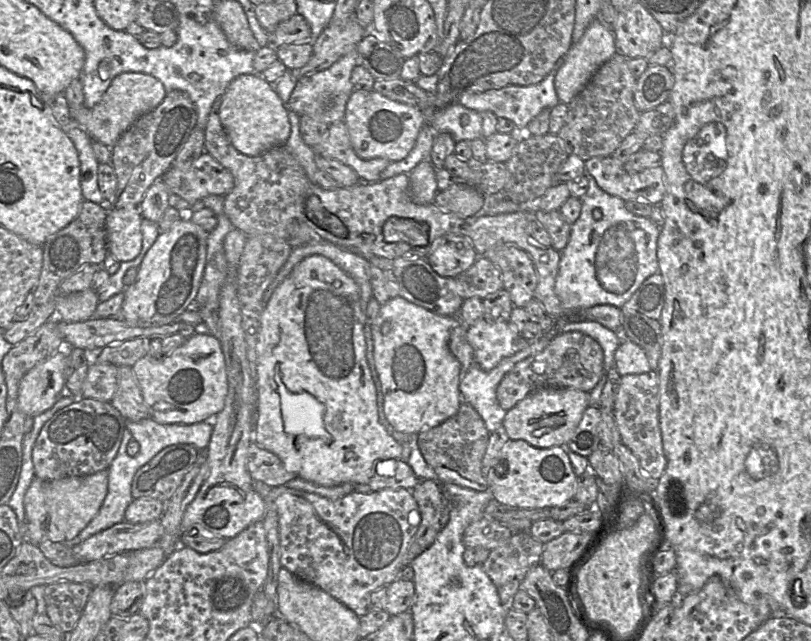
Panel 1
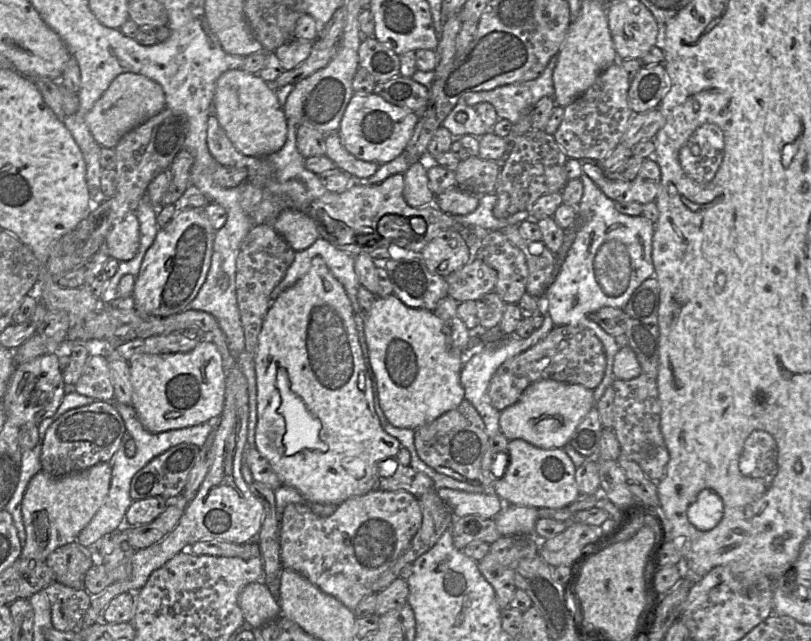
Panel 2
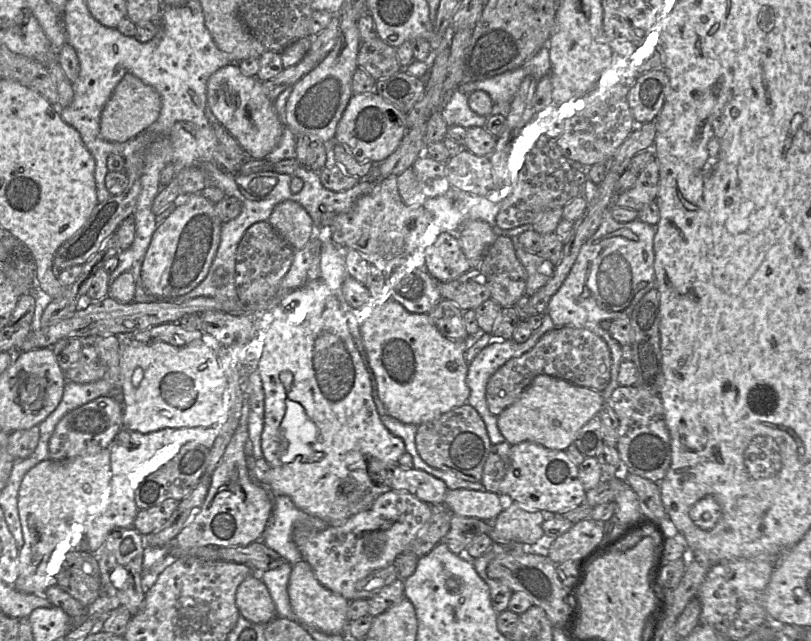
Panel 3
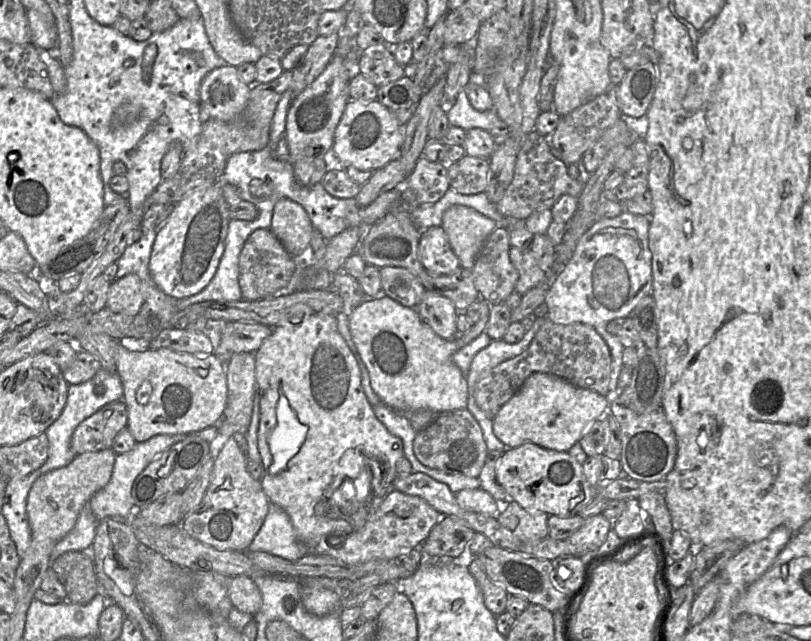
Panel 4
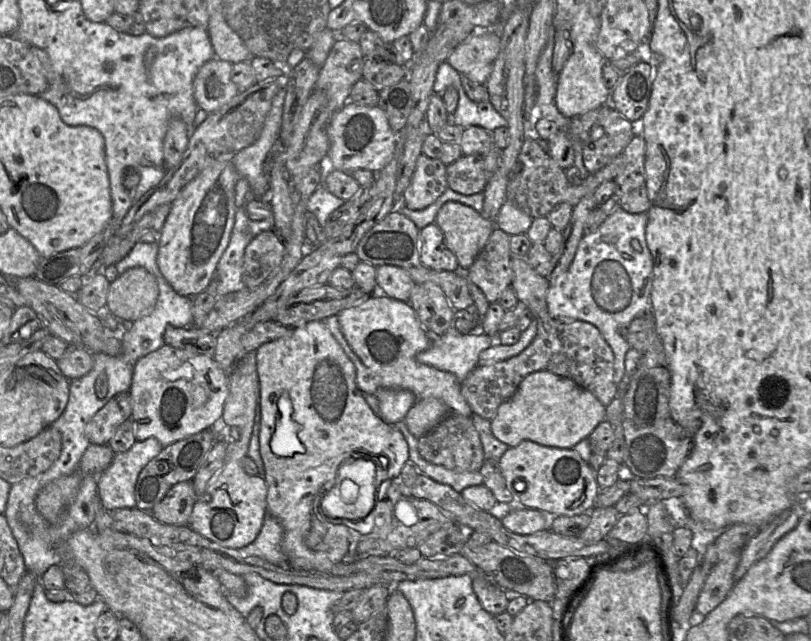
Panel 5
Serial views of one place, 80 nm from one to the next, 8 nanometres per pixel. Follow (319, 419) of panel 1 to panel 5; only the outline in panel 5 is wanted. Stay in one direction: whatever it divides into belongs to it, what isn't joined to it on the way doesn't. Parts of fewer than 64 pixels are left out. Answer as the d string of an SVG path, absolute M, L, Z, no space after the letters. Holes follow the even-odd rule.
M281 395L277 409L277 426L270 441L272 452L279 457L291 457L296 453L304 453L305 446L298 438L301 426L292 418L292 405L287 395Z

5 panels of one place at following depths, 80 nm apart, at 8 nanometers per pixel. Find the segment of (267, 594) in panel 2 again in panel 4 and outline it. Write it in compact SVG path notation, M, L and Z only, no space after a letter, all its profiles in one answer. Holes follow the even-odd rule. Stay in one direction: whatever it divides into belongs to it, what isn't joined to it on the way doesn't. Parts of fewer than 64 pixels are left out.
M231 577L228 593L233 606L241 612L255 615L262 607L262 595L253 577Z

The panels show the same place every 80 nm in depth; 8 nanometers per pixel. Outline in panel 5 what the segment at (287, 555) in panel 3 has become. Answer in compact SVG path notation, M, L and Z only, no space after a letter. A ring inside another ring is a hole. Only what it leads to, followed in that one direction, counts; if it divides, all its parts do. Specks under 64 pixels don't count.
M267 513L255 541L238 550L243 556L256 556L274 565L287 565L287 557L282 549L283 536L280 522Z

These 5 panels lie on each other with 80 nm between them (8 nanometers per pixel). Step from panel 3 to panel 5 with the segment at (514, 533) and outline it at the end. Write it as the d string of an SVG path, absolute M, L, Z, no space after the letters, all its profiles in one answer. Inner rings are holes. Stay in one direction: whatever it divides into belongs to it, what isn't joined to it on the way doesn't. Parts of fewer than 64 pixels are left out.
M517 507L517 509L513 509L507 515L505 515L501 519L501 522L502 522L502 525L512 533L519 534L519 535L529 535L529 534L533 534L533 533L541 531L541 530L550 529L551 517L556 517L556 516L552 516L551 514L543 514L541 511L539 511L537 509L526 508L526 507Z

